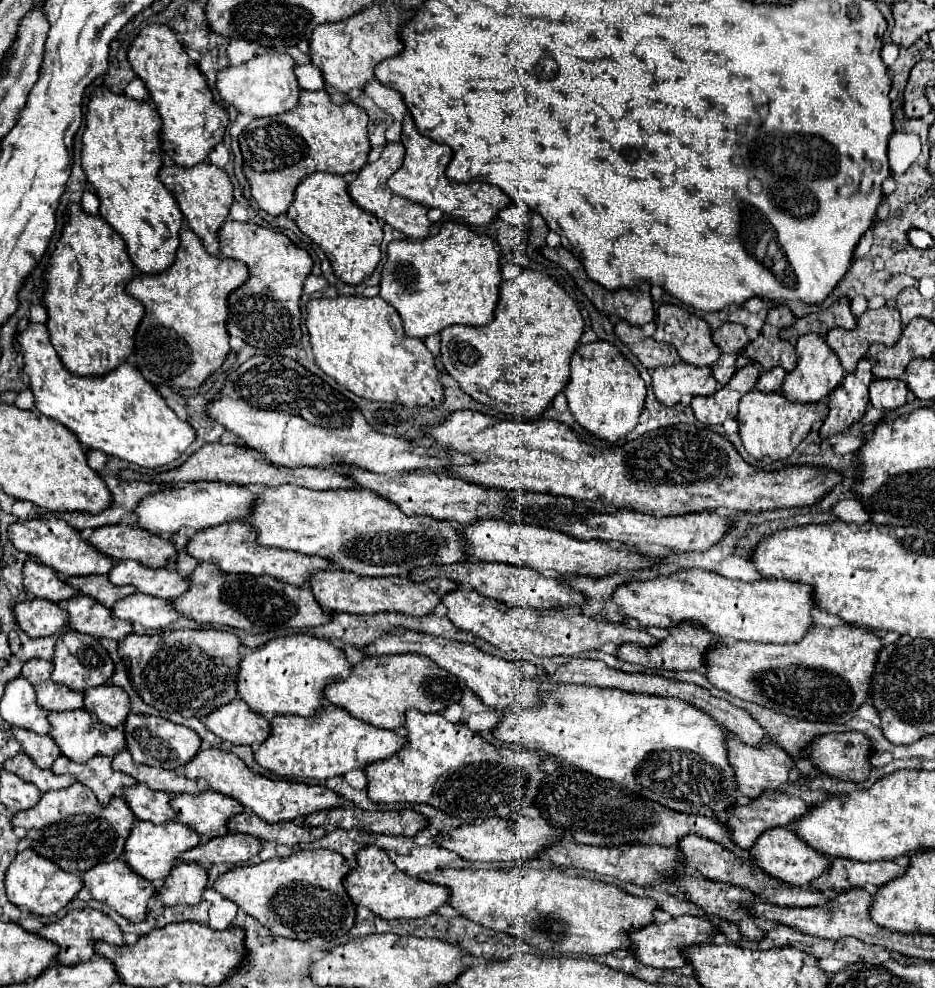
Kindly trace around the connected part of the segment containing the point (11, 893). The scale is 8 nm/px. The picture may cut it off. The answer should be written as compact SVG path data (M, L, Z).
M32 848L18 854L18 858L10 864L6 872L6 894L10 902L20 906L22 910L28 910L38 916L50 916L68 906L76 894L82 890L82 876L74 872L66 872L60 866L56 866L52 860L36 854Z

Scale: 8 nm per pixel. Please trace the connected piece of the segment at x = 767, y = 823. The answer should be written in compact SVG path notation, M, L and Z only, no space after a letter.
M766 792L748 806L734 806L730 814L730 834L734 842L750 850L758 836L776 826L790 826L808 812L808 804L800 798L786 796L784 792Z

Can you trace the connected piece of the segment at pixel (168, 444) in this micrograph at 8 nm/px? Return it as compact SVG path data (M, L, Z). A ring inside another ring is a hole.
M28 324L16 340L24 354L24 372L30 376L36 408L68 426L86 448L102 450L142 468L158 468L174 462L196 440L196 430L168 408L136 366L122 364L106 376L76 376L64 368L44 324Z

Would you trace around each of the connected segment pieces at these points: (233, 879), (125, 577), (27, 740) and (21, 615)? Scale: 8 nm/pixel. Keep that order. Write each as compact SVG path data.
M302 850L288 858L274 858L252 866L236 866L214 882L224 898L252 914L274 936L296 940L334 940L350 932L356 922L356 904L344 890L342 880L350 874L346 860L334 850Z
M120 560L108 574L116 586L132 584L138 592L158 598L178 598L190 588L190 580L170 568L148 568L136 560Z
M14 728L14 736L22 742L22 752L26 752L38 768L50 768L58 756L62 756L58 744L50 736L40 736L24 728Z
M40 598L16 604L14 618L22 626L22 630L26 634L30 634L32 638L52 636L62 626L68 624L66 610L58 608L58 604L54 604L50 600L40 600Z

